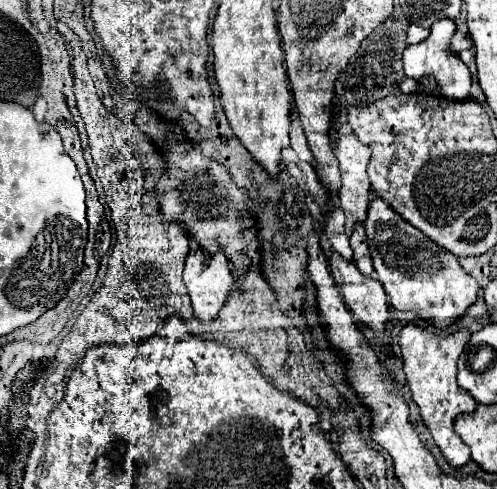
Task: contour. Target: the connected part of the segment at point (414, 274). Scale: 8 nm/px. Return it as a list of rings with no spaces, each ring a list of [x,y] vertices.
[[[380,196],[370,200],[364,230],[374,260],[376,280],[384,286],[396,310],[412,310],[418,318],[444,328],[476,302],[478,284],[460,268],[458,258],[408,224]]]

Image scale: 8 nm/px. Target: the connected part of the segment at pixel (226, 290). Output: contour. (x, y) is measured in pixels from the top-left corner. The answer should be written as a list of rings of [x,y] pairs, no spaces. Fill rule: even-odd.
[[[192,248],[192,252],[186,258],[186,266],[184,266],[184,284],[186,284],[188,296],[192,300],[194,316],[202,324],[210,324],[210,322],[214,322],[214,318],[222,310],[226,298],[230,296],[234,280],[230,276],[228,260],[224,260],[224,254],[222,252],[216,252],[214,256],[208,256],[202,248]]]

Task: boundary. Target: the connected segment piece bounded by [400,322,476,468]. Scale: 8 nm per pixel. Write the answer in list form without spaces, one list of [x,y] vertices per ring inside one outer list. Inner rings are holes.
[[[410,322],[400,332],[404,372],[406,372],[406,380],[408,380],[412,398],[418,404],[422,420],[428,426],[430,434],[434,436],[434,442],[438,444],[438,448],[442,450],[446,460],[456,468],[464,466],[470,460],[470,448],[454,432],[454,428],[452,428],[454,418],[462,412],[474,412],[474,408],[476,408],[476,400],[468,392],[458,388],[458,382],[456,382],[456,374],[458,374],[456,360],[468,338],[470,338],[470,330],[466,326],[460,326],[452,334],[436,334],[436,332],[430,332],[426,328]]]

